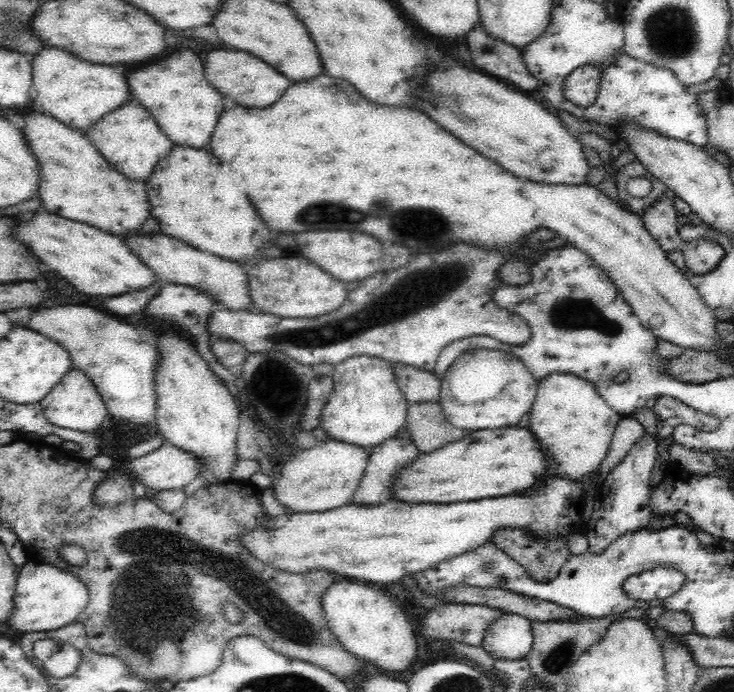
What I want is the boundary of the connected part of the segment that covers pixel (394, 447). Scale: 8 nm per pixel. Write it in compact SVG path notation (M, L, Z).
M390 438L378 444L369 453L368 466L358 488L351 498L352 504L380 504L392 501L390 486L400 468L412 462L421 452L409 439Z

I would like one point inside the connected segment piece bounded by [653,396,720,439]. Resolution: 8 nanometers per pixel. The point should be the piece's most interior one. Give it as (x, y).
(669, 412)

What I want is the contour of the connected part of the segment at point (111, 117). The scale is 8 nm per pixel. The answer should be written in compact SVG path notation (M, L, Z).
M135 101L108 112L84 134L116 170L132 180L142 182L148 180L156 164L164 160L174 146L174 143L170 142L158 128L154 118L148 114L148 109Z

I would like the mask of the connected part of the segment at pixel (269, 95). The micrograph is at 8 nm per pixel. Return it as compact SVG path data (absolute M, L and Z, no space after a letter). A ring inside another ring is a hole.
M212 50L204 58L204 74L211 86L218 92L248 108L266 108L275 104L284 90L290 86L290 82L272 66L268 66L262 59L253 54L246 54L240 50Z

